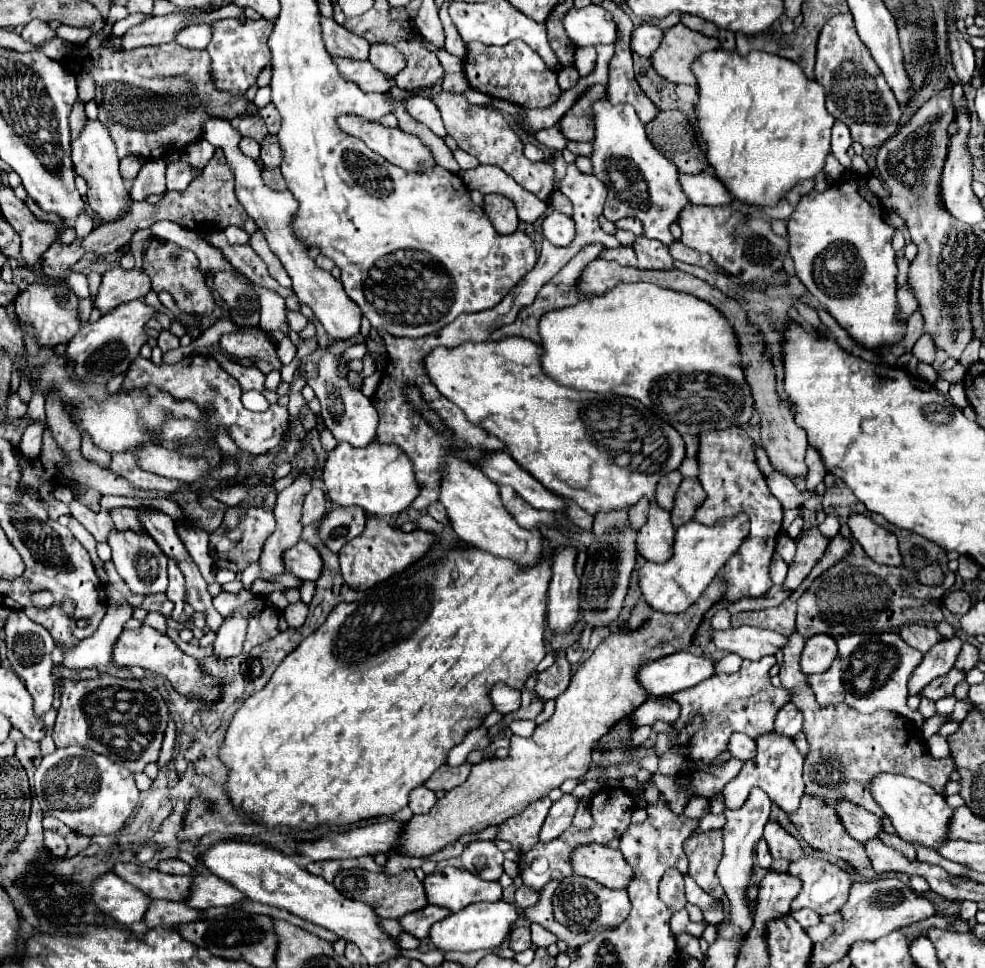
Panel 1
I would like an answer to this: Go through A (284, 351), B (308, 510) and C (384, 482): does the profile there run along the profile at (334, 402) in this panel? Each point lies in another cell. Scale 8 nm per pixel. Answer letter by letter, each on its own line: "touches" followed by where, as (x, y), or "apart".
A: apart
B: apart
C: touches (354, 446)

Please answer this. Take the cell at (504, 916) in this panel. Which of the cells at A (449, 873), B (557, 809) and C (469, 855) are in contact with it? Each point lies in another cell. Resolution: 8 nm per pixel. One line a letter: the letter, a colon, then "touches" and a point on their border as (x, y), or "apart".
A: touches (475, 902)
B: apart
C: apart

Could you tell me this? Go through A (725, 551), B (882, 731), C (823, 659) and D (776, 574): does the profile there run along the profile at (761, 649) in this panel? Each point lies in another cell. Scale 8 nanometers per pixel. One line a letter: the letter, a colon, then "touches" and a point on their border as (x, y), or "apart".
A: apart
B: touches (782, 646)
C: apart
D: apart

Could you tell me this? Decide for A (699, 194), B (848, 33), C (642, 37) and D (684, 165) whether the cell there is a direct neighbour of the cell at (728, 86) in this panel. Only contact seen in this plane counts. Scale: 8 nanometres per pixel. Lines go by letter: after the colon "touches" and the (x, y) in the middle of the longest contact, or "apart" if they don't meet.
A: touches (723, 185)
B: touches (824, 99)
C: apart
D: touches (705, 155)

